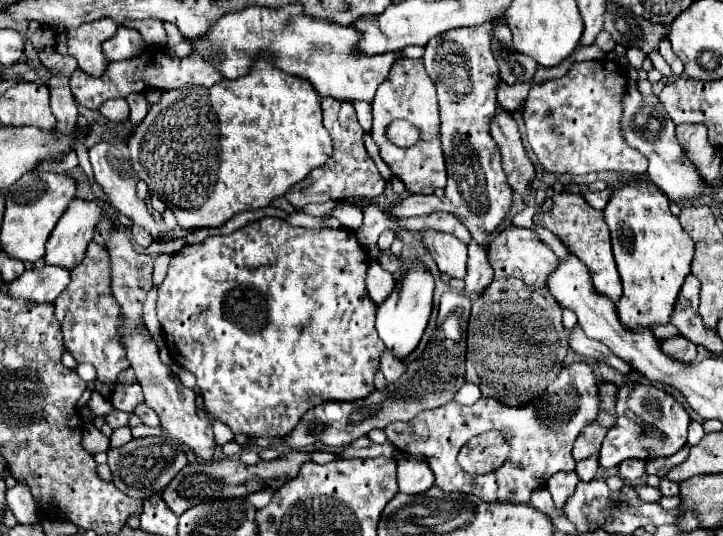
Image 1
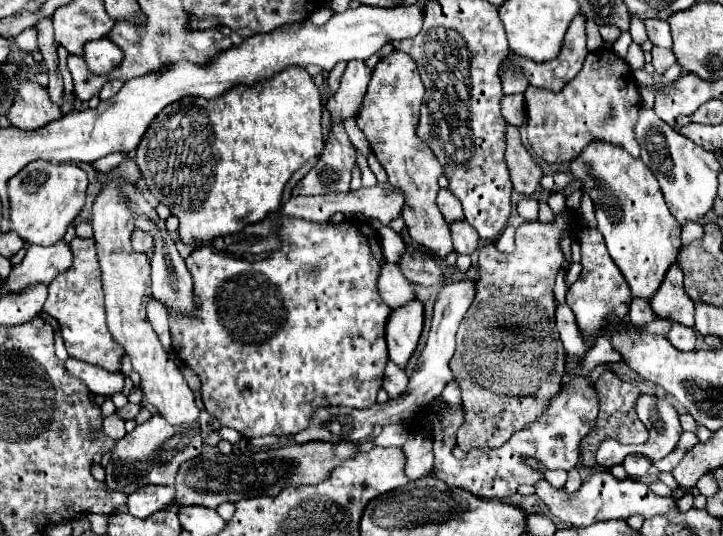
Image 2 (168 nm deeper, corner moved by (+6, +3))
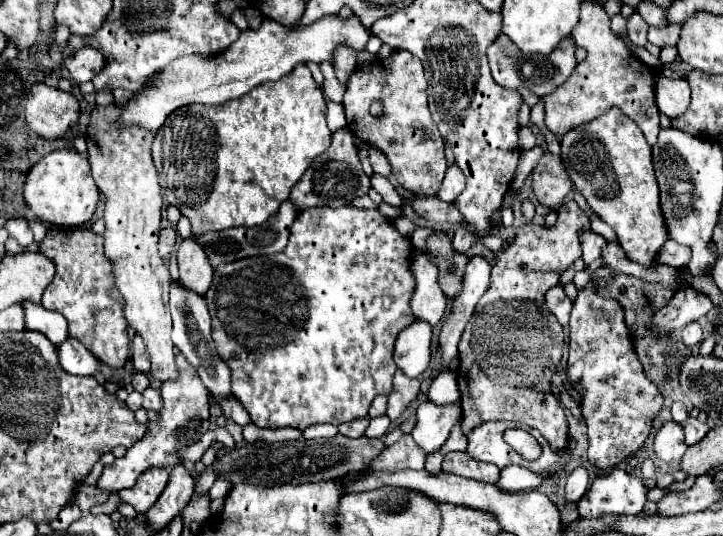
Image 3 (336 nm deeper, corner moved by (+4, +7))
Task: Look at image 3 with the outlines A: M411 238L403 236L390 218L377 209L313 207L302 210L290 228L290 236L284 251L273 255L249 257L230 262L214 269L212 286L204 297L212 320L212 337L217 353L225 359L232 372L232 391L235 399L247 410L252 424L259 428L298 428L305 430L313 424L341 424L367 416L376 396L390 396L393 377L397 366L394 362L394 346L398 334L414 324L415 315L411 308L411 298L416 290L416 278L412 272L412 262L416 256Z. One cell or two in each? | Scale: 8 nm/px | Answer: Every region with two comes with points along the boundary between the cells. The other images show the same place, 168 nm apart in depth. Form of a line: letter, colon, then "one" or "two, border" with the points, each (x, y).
A: one

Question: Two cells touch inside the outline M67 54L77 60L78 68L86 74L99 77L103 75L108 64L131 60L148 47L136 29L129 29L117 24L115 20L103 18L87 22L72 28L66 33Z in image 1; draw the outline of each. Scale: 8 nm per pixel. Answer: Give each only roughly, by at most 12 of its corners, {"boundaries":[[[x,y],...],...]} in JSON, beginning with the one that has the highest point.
{"boundaries":[[[103,18],[66,33],[67,54],[99,77],[107,69],[101,44],[120,25]],[[119,27],[101,44],[108,64],[131,60],[147,43],[136,29]]]}

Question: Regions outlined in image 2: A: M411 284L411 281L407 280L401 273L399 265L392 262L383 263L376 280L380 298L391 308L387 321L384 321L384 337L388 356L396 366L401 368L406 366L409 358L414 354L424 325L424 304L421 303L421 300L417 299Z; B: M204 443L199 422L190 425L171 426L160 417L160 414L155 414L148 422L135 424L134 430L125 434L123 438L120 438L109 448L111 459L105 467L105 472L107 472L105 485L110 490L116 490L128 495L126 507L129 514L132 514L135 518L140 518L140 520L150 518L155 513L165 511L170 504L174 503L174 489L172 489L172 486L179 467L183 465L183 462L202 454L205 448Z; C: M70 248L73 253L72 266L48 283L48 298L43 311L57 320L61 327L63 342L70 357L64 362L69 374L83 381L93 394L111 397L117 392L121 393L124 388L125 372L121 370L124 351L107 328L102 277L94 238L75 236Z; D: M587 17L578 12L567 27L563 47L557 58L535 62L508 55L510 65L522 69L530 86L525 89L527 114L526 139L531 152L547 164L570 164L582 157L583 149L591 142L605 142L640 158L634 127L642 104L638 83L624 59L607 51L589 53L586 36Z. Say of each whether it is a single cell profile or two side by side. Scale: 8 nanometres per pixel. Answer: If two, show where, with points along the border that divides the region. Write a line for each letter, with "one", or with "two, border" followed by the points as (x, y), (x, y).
A: two, border (416, 299), (407, 300), (402, 305), (394, 306), (391, 309)
B: two, border (171, 486), (152, 484), (127, 494)
C: two, border (70, 358), (73, 357), (99, 365), (108, 371), (120, 371)
D: two, border (588, 52), (584, 57), (580, 70), (558, 91), (530, 85)

